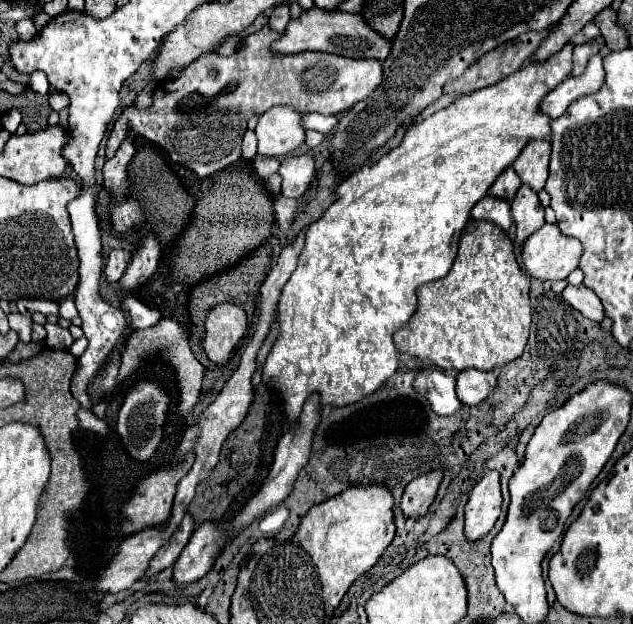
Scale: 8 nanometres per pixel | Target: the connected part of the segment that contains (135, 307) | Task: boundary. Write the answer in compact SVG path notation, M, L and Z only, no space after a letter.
M131 296L127 300L127 310L131 312L131 320L133 320L133 328L149 328L155 326L161 320L161 314L157 310L147 308L145 304L141 304L135 296Z

